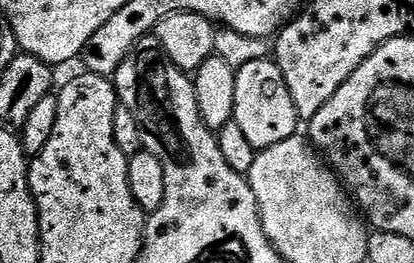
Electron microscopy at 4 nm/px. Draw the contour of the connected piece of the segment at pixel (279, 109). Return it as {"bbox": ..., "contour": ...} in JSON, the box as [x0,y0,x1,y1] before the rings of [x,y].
{"bbox":[232,59,301,150],"contour":[[[275,59],[247,62],[236,69],[232,118],[246,133],[250,146],[258,150],[278,146],[278,142],[286,142],[297,135],[296,124],[301,123],[301,118],[294,110],[294,98],[290,98],[290,90],[286,90],[286,78],[282,78],[282,70],[278,70]]]}

